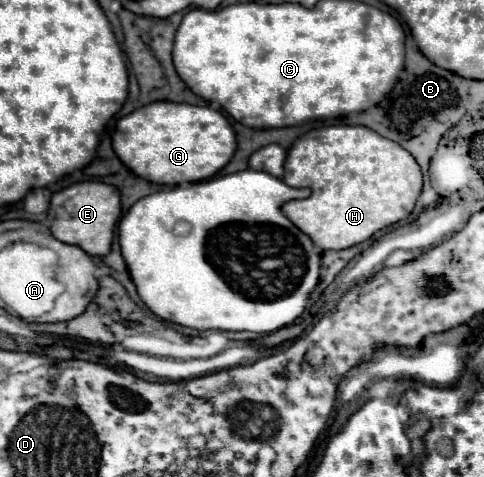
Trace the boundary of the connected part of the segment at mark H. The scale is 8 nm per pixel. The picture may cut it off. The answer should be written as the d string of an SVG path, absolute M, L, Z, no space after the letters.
M328 126L306 132L288 150L284 164L284 182L294 188L310 186L312 190L312 194L304 200L286 202L282 208L286 216L306 236L310 236L320 250L344 250L410 216L422 190L422 170L416 160L412 160L412 154L408 150L366 126Z

